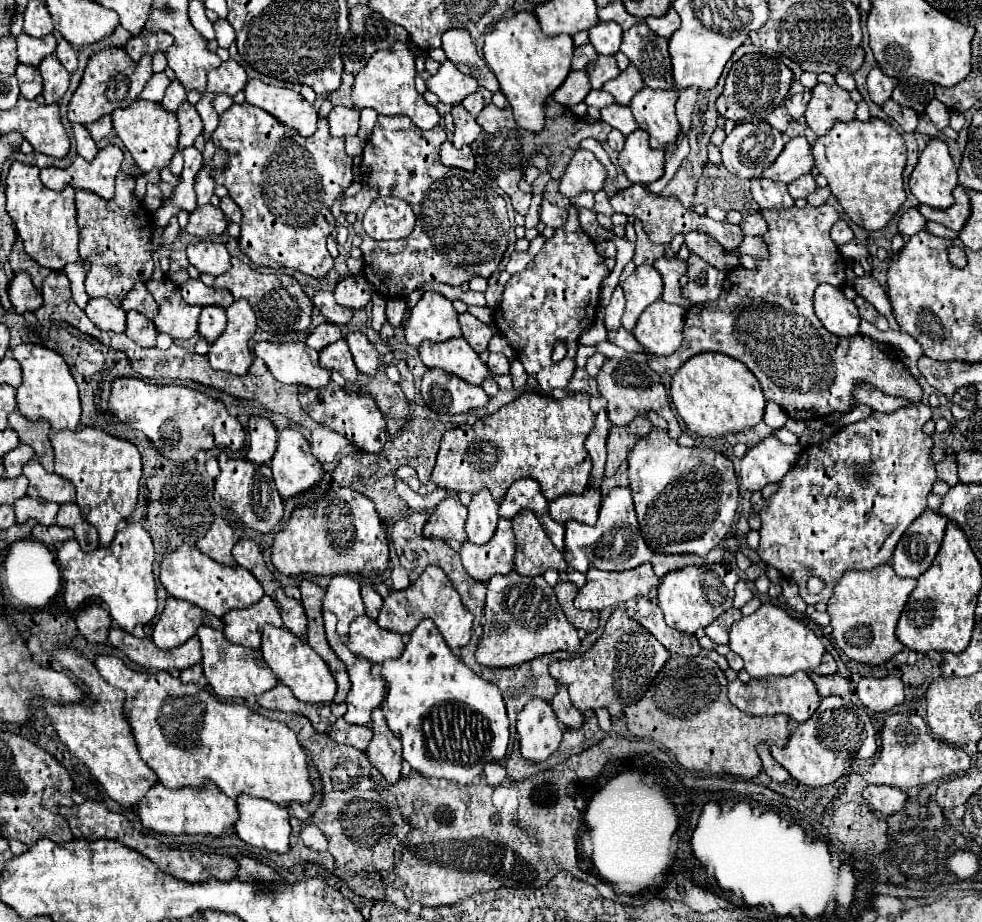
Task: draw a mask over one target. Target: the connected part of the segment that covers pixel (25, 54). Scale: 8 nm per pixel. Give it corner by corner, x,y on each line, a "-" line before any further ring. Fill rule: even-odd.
17,35
17,53
19,53
19,61
27,63
27,65
35,65
41,63
43,57
55,53
57,47
57,39
53,35
45,35
41,39
31,37
31,35

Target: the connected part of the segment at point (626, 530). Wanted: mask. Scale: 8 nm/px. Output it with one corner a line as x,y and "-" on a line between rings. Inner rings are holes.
615,487
609,491
609,495
603,499
599,519
593,527
573,521
573,519
565,523
563,557
571,569
577,569
581,573
587,573
589,567
597,567
603,571
633,569
633,567
647,563
651,555
653,551
641,539
641,531
639,531
629,487

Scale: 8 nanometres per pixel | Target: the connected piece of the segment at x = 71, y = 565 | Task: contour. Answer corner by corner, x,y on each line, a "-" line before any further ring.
127,523
109,547
97,547
89,553
79,547
77,539
63,541
57,549
57,561
65,579
65,603
69,609
75,609
85,599
101,599
109,607
113,621
131,633
135,625
145,625
157,615
155,579
151,571
153,559
155,549
151,535
139,523

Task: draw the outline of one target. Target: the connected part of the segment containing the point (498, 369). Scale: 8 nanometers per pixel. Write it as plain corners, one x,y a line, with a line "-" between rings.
489,353
489,361
487,361
489,369
497,375
505,375
509,373
509,361
503,353

